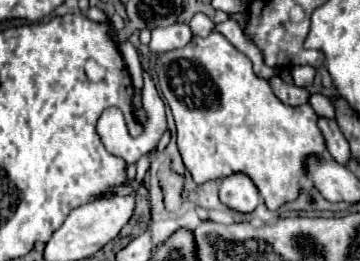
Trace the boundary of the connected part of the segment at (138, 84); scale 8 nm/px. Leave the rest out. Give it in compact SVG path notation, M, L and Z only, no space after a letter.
M126 42L120 46L120 54L124 56L124 64L132 76L132 84L134 84L134 90L136 90L136 98L134 98L134 108L140 106L140 90L142 90L142 64L140 64L140 58L138 58L138 52L136 48Z

